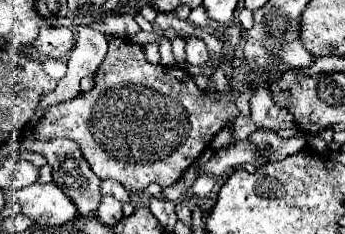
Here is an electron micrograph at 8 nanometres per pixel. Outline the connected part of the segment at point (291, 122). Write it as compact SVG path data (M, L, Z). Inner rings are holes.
M253 72L247 75L255 83L257 94L251 98L251 120L257 128L269 128L269 130L285 130L295 126L295 118L287 110L277 106L273 100L268 87L264 84L264 77L257 76Z

